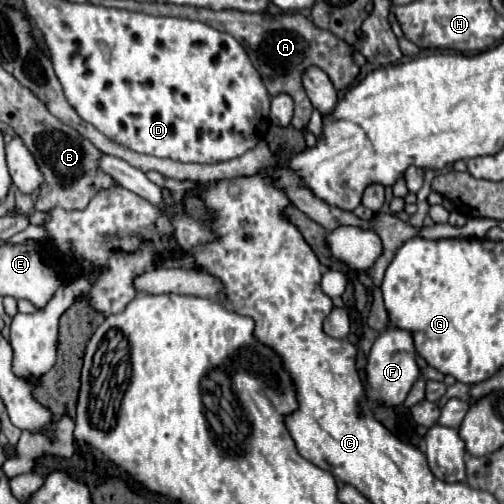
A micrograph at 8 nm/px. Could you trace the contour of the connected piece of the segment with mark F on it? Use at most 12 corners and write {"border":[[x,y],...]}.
{"border":[[389,326],[367,358],[369,398],[403,404],[421,370],[409,330]]}

